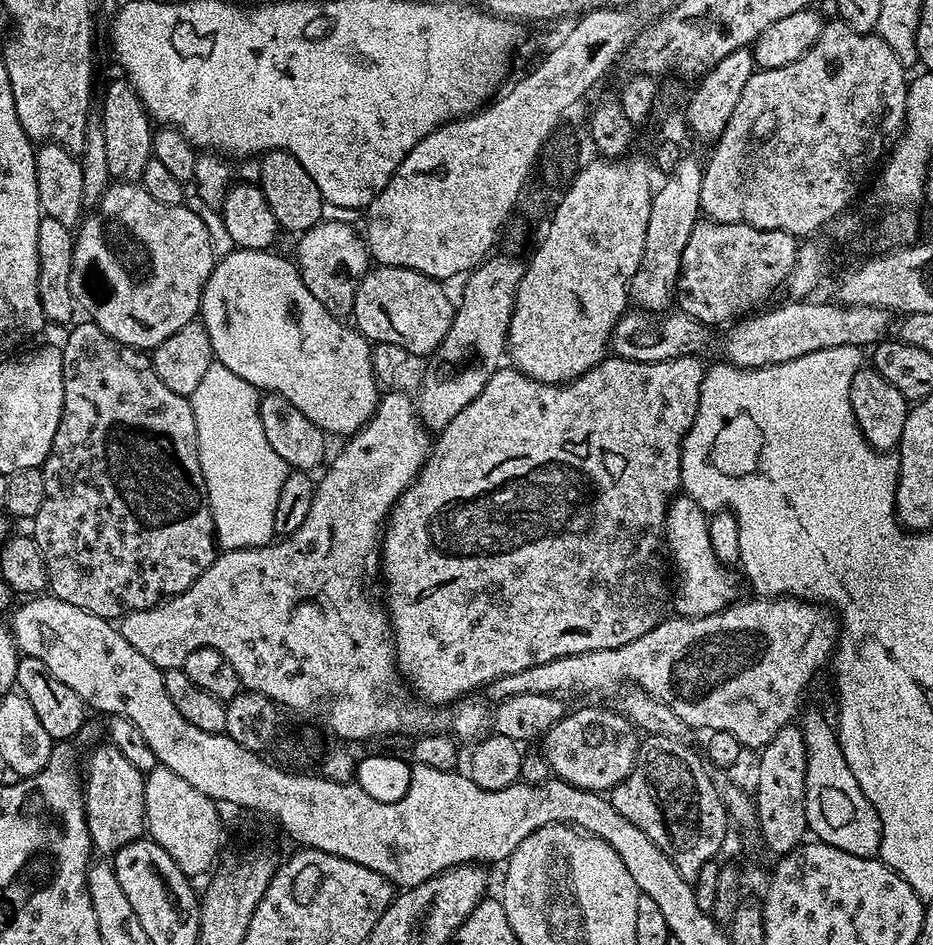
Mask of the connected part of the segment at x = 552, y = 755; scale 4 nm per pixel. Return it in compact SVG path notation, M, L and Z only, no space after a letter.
M580 708L577 712L569 711L548 732L542 736L544 742L544 760L552 767L551 775L581 788L587 792L611 793L628 777L636 761L636 754L641 747L642 740L638 729L620 712L611 708Z

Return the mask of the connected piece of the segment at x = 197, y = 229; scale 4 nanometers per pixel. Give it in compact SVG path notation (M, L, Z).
M112 182L102 194L100 204L95 207L91 214L83 217L74 236L76 245L74 246L74 262L70 274L72 295L76 297L77 305L83 311L84 308L88 311L87 319L91 323L97 324L110 338L114 338L123 344L129 344L132 348L151 350L162 342L166 342L166 338L170 338L170 334L175 334L176 331L182 330L182 326L186 326L191 320L197 319L200 311L200 299L204 293L206 282L216 266L218 256L217 253L212 253L212 236L208 233L207 222L194 209L188 207L184 204L166 206L163 202L150 198L150 194L146 194L146 190L136 182Z

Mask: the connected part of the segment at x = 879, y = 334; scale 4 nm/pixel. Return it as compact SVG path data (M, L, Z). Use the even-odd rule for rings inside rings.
M808 298L792 300L769 312L757 311L752 314L757 316L749 315L741 319L732 326L734 328L727 329L729 332L724 336L723 359L736 368L765 368L792 362L794 358L802 358L802 354L814 354L814 350L830 350L830 346L846 346L849 350L856 350L863 344L879 344L889 335L888 327L892 320L894 324L893 313L887 308L853 304L841 306L836 302L811 304L812 302Z

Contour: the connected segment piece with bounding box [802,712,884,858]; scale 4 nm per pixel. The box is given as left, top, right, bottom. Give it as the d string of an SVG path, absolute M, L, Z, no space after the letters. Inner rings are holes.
M812 712L802 723L804 741L806 742L806 818L808 832L819 843L829 844L838 850L846 850L846 854L875 857L879 853L884 839L882 838L882 822L874 810L874 806L866 798L862 786L858 786L858 778L850 770L846 758L842 754L839 735L819 716Z

